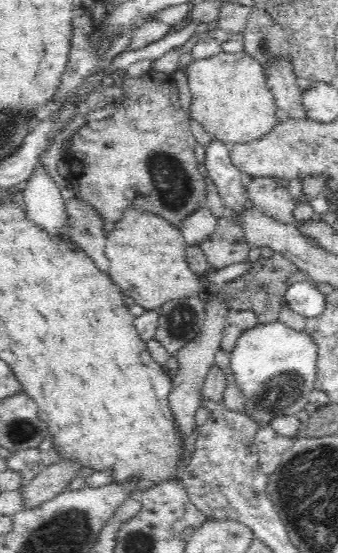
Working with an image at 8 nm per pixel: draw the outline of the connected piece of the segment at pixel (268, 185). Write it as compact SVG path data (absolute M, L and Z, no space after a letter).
M254 177L246 179L249 203L255 211L263 216L271 217L281 223L294 222L293 209L301 202L306 202L305 197L295 200L288 188L279 186L272 177Z

